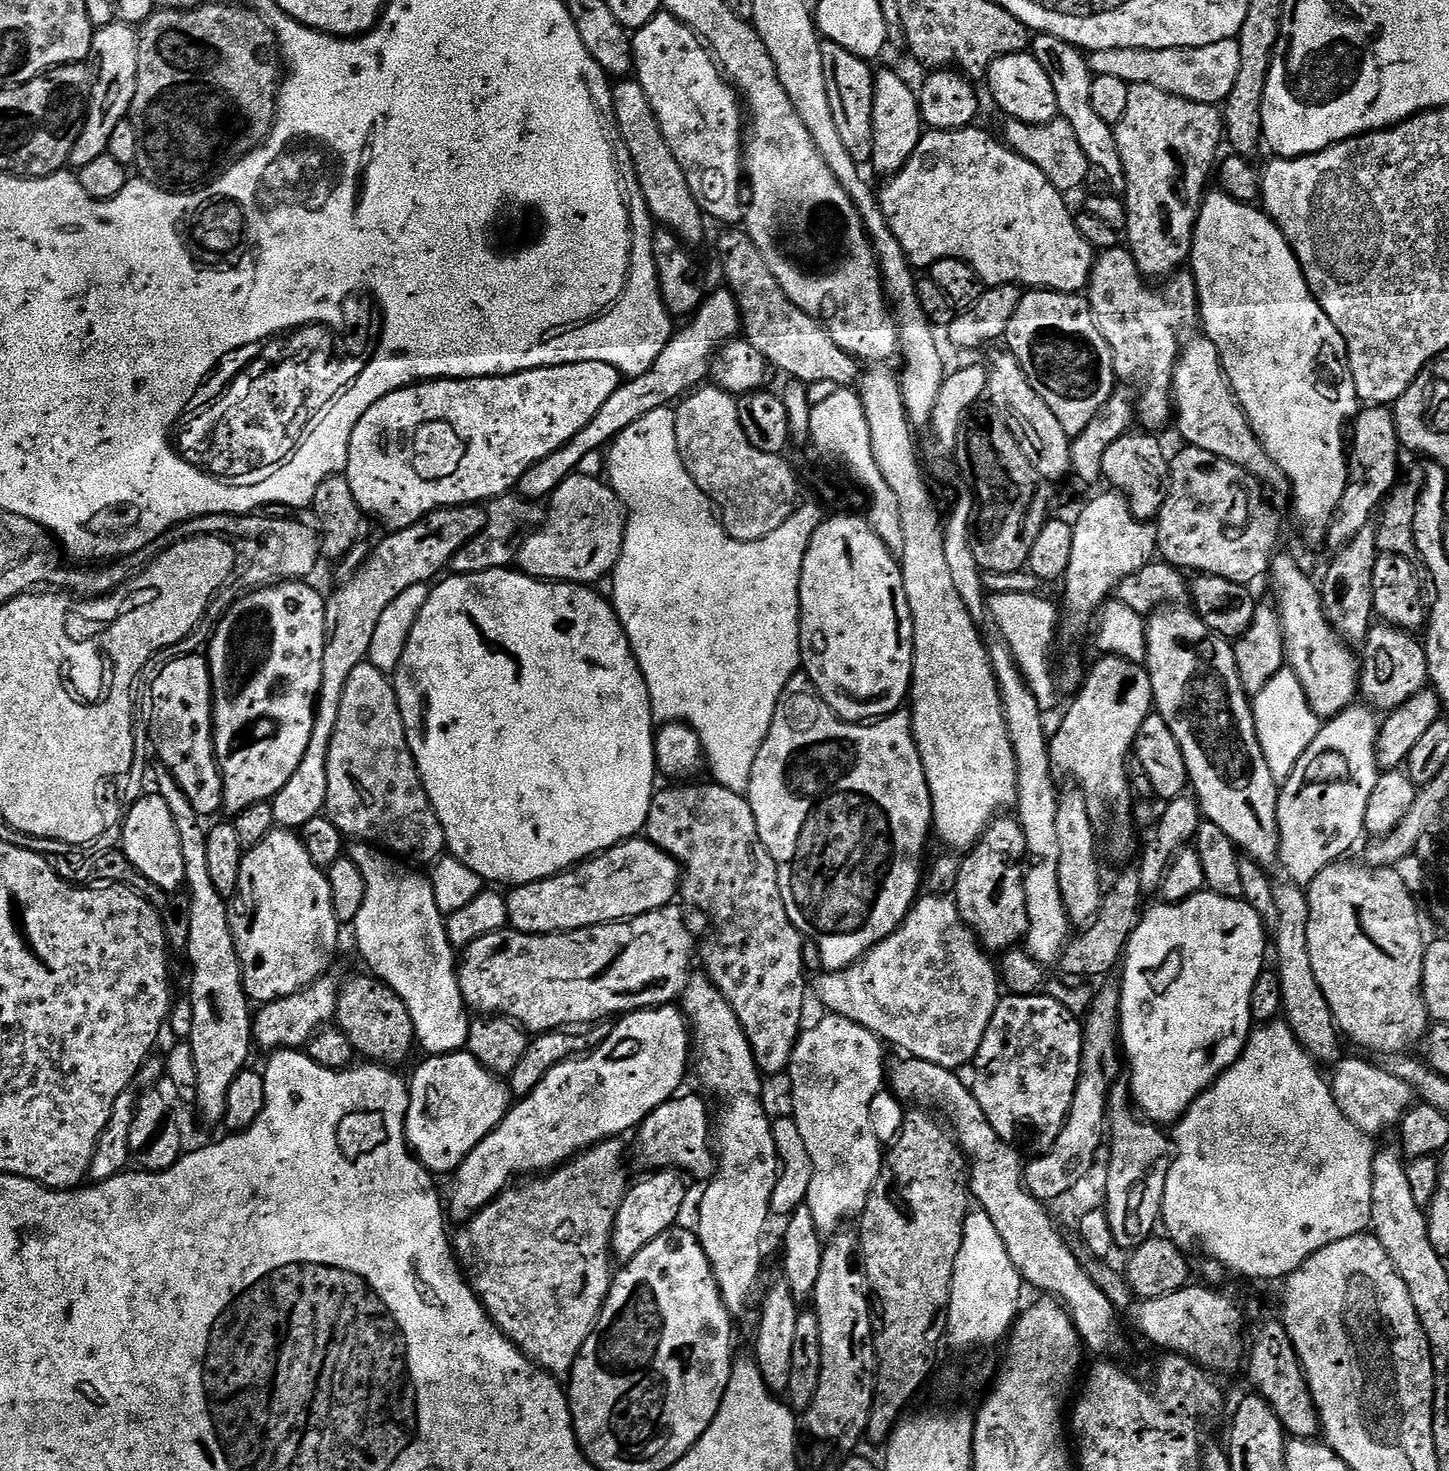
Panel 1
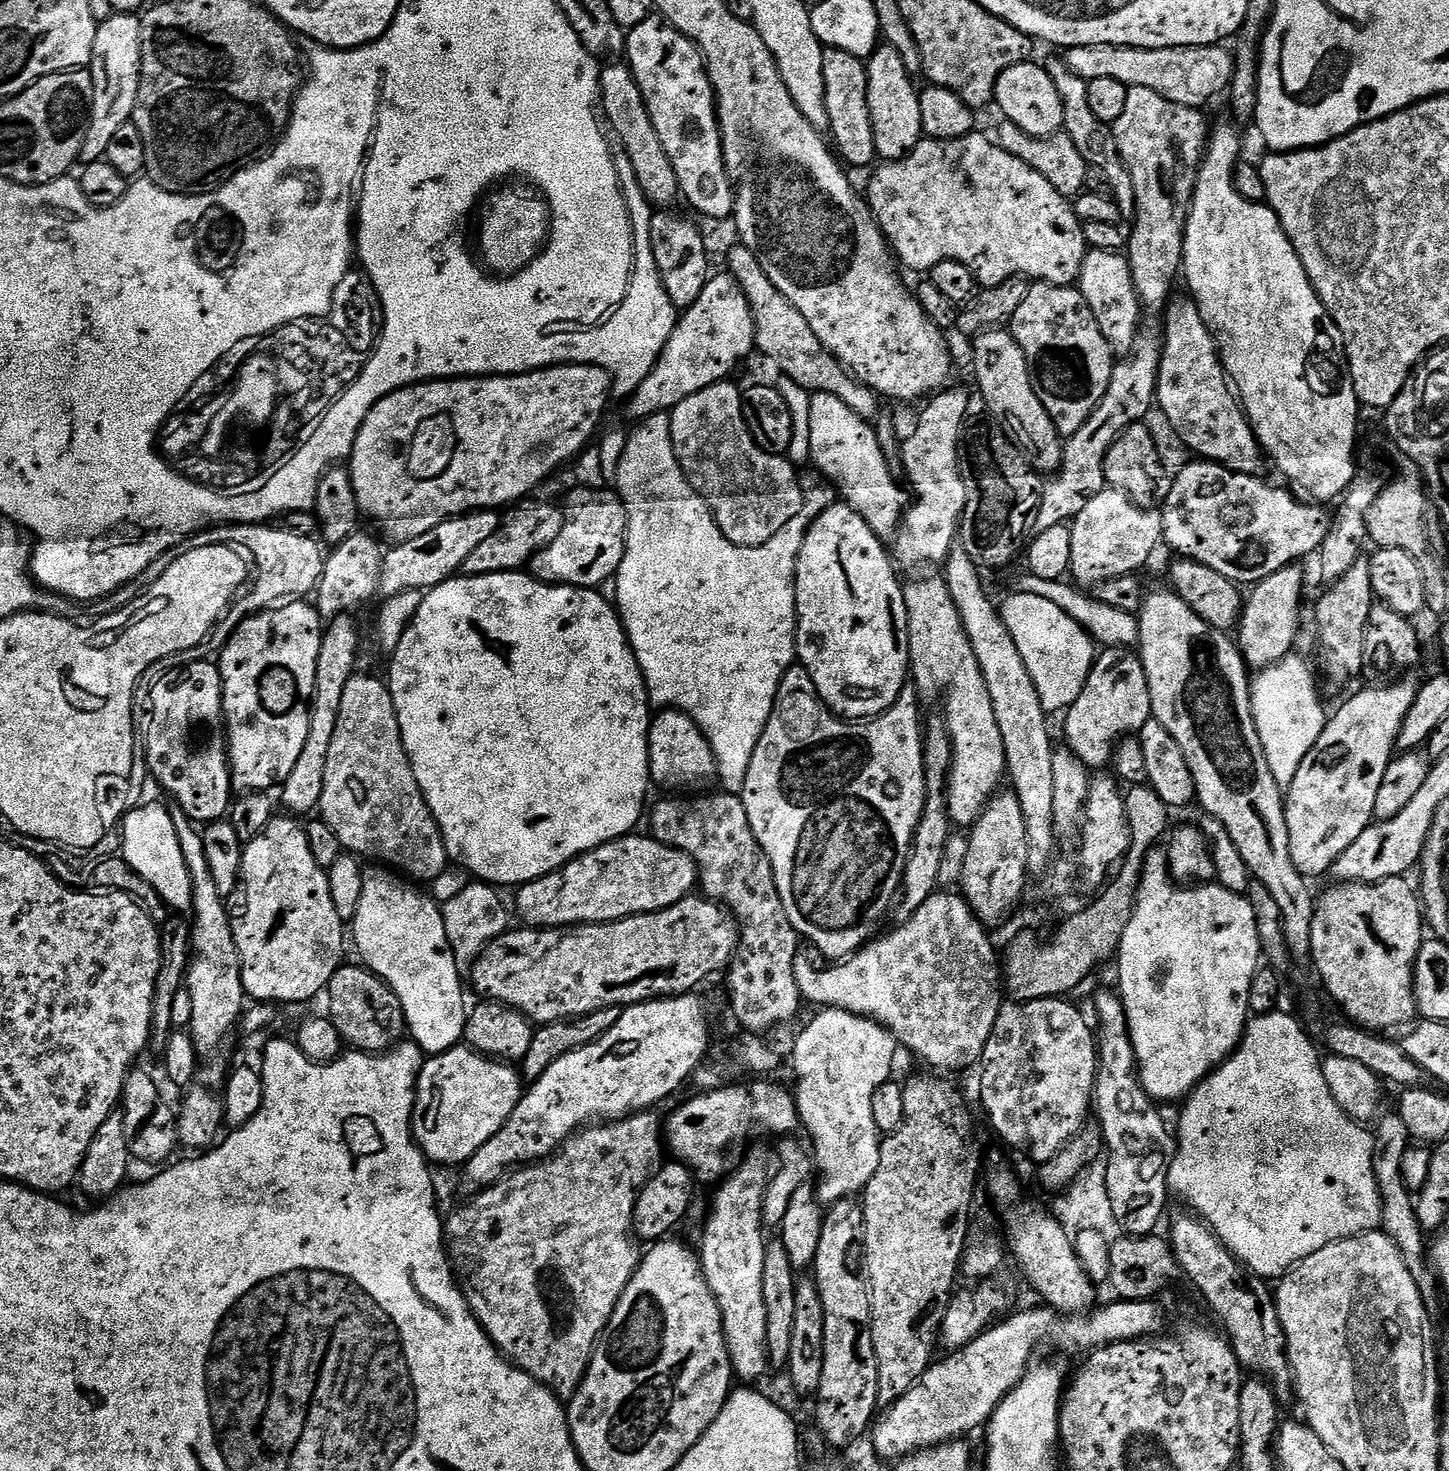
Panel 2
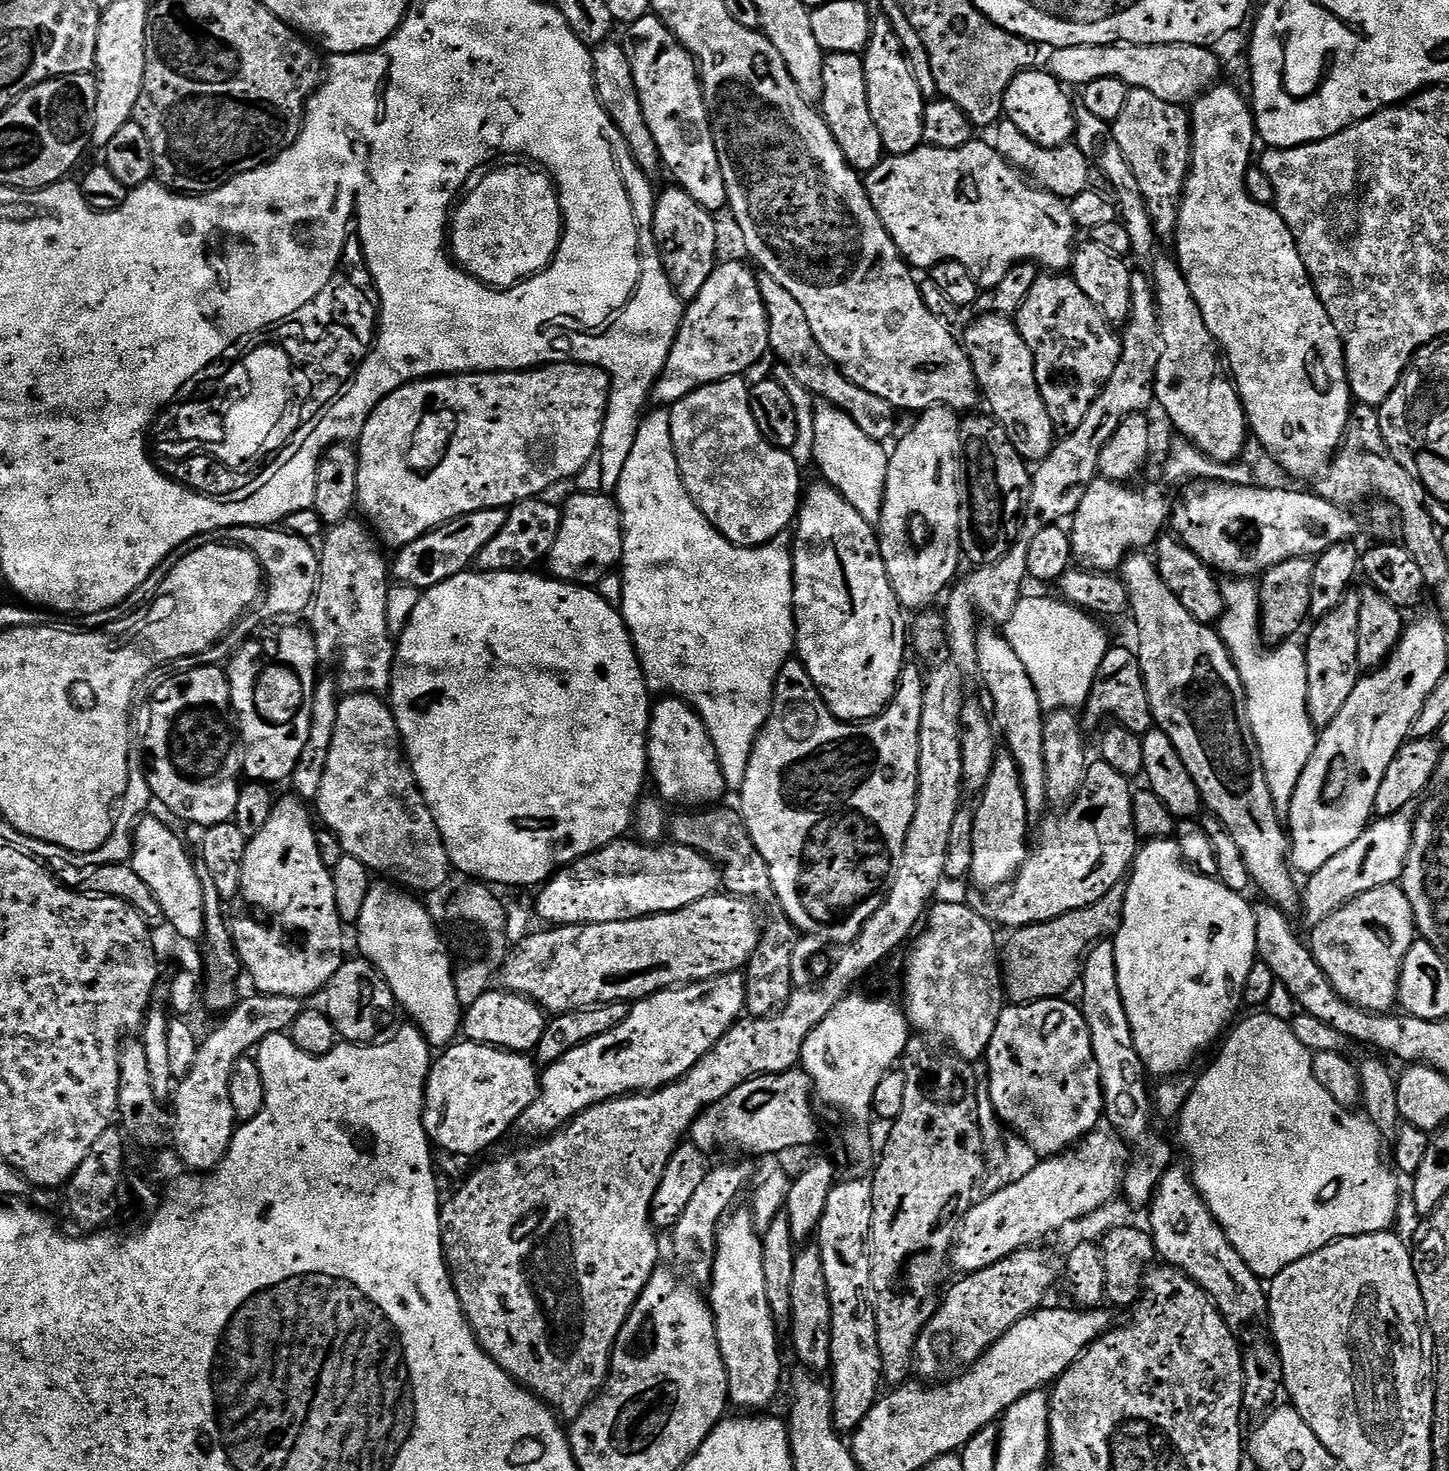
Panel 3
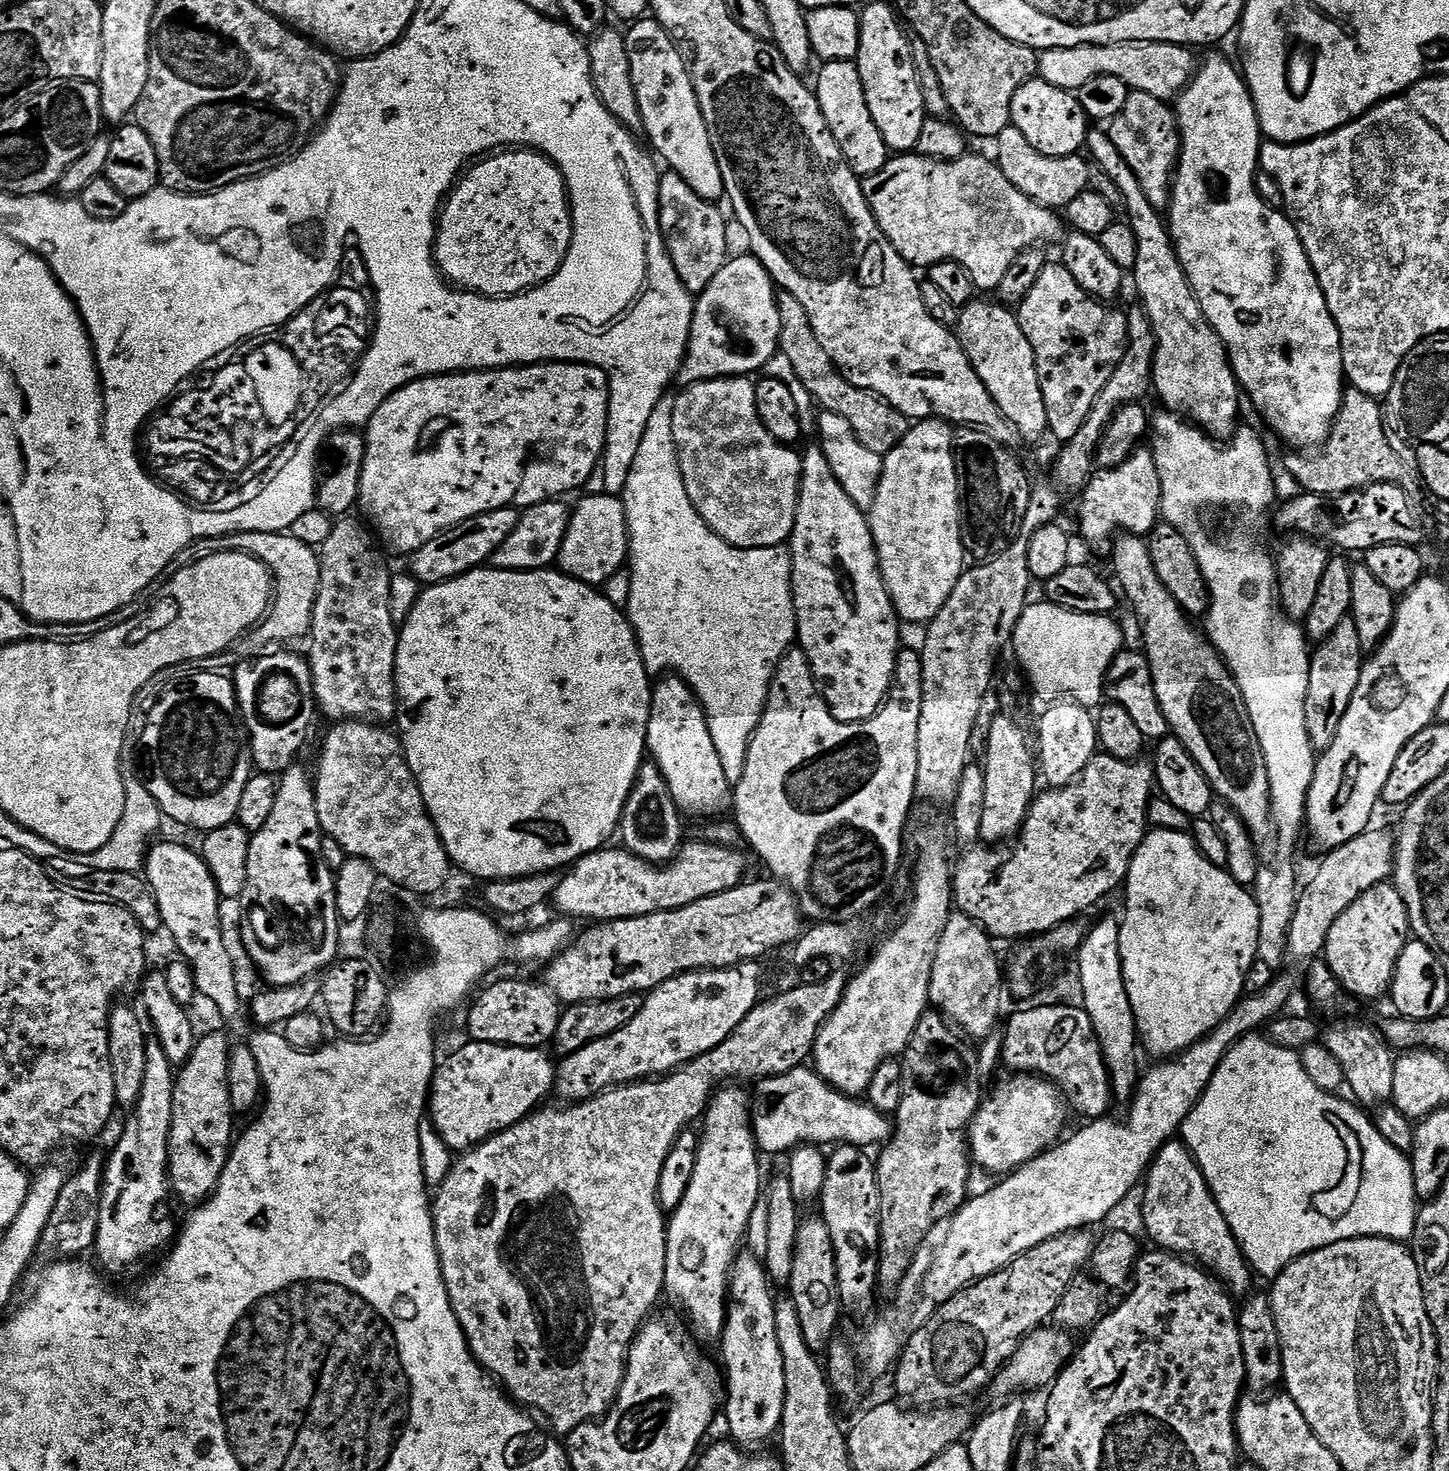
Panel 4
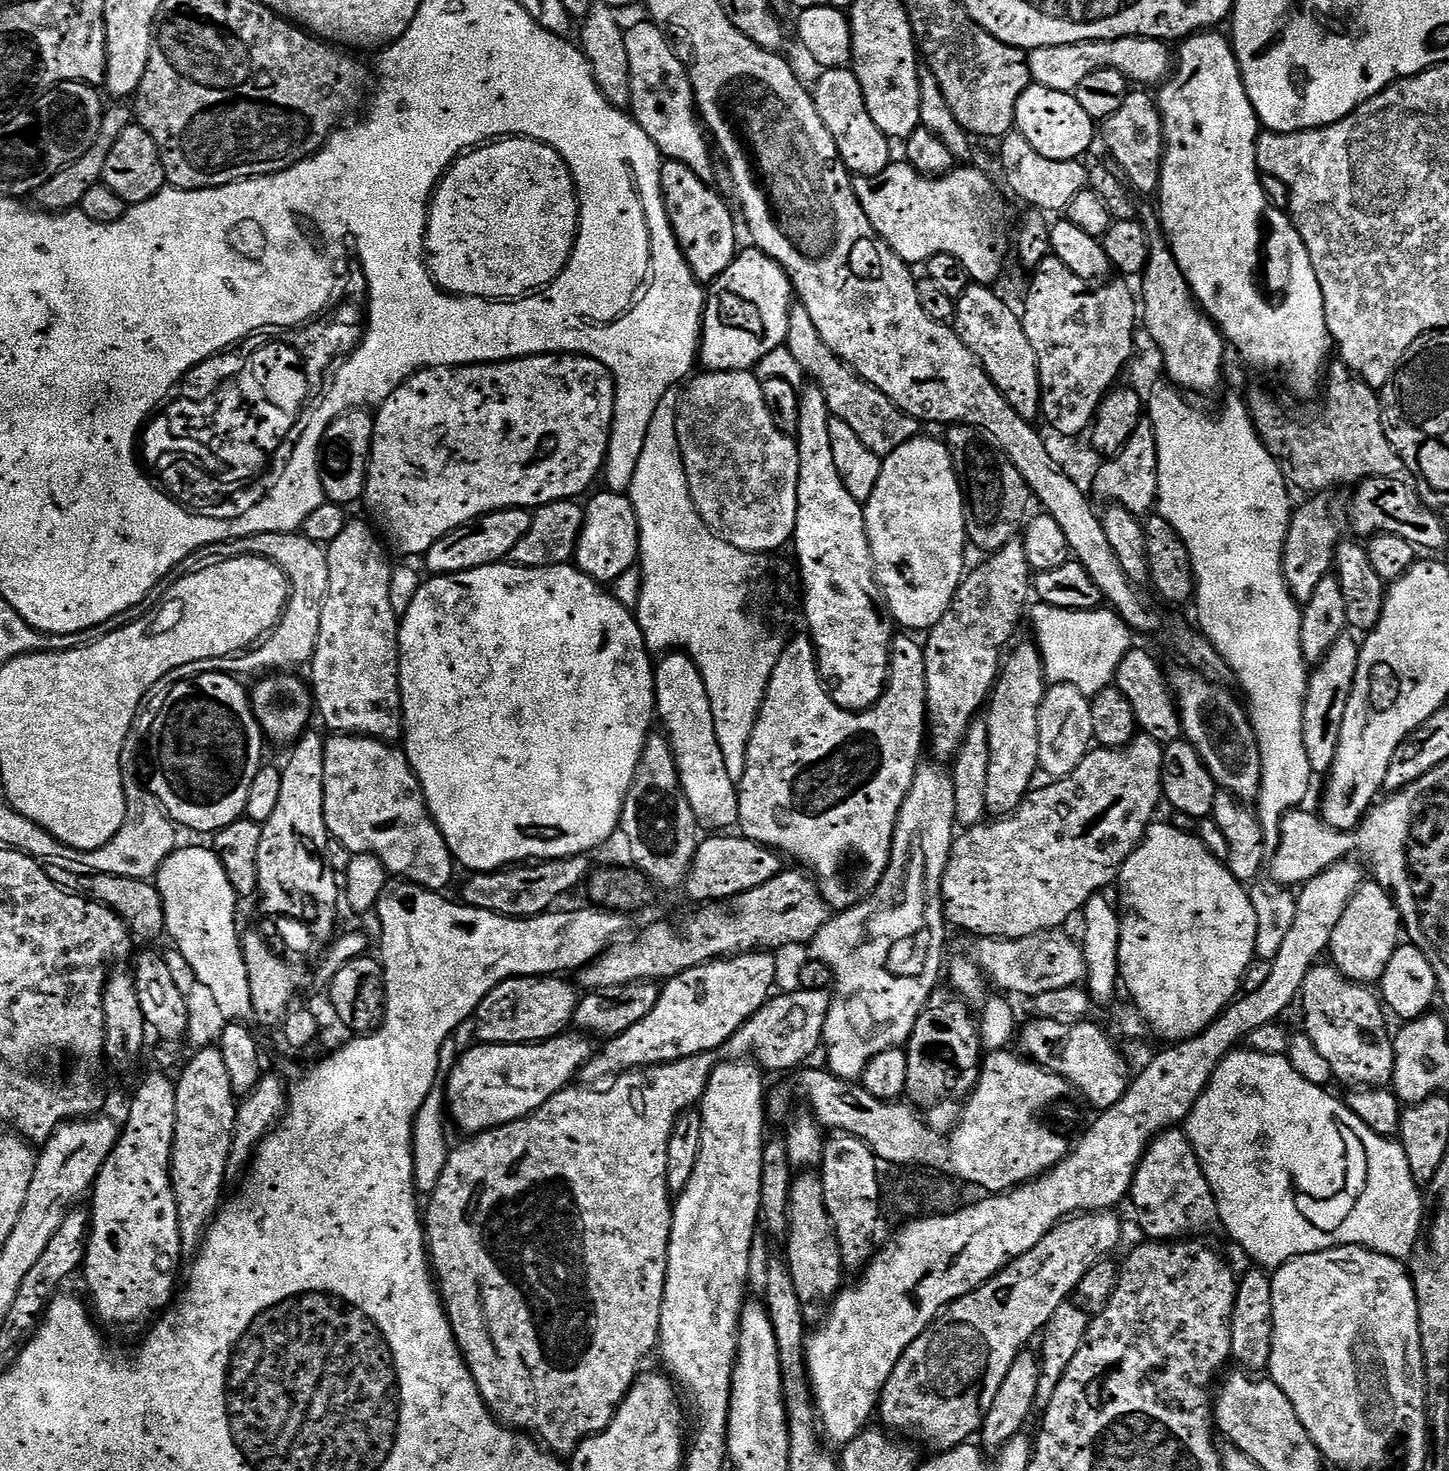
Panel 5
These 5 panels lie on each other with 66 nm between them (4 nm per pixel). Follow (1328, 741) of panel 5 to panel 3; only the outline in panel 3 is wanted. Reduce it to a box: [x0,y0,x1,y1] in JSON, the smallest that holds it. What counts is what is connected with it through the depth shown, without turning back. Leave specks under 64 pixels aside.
[1304,594,1362,730]

